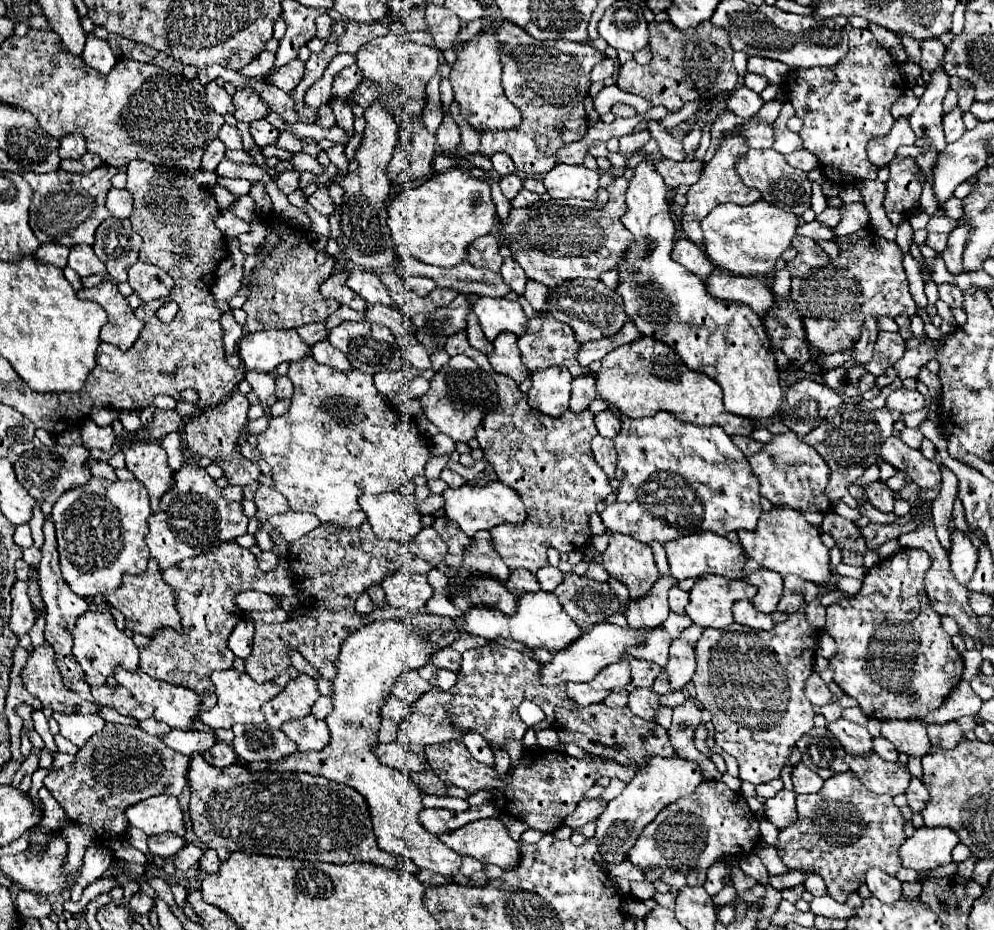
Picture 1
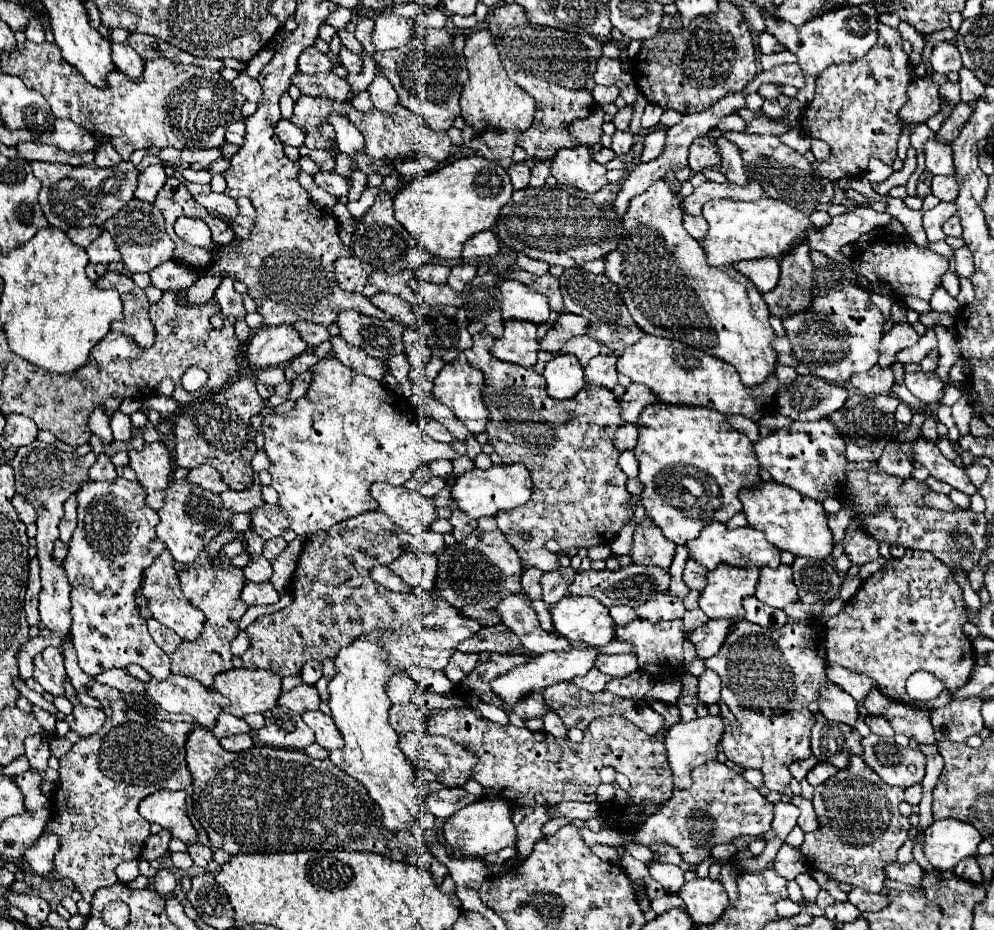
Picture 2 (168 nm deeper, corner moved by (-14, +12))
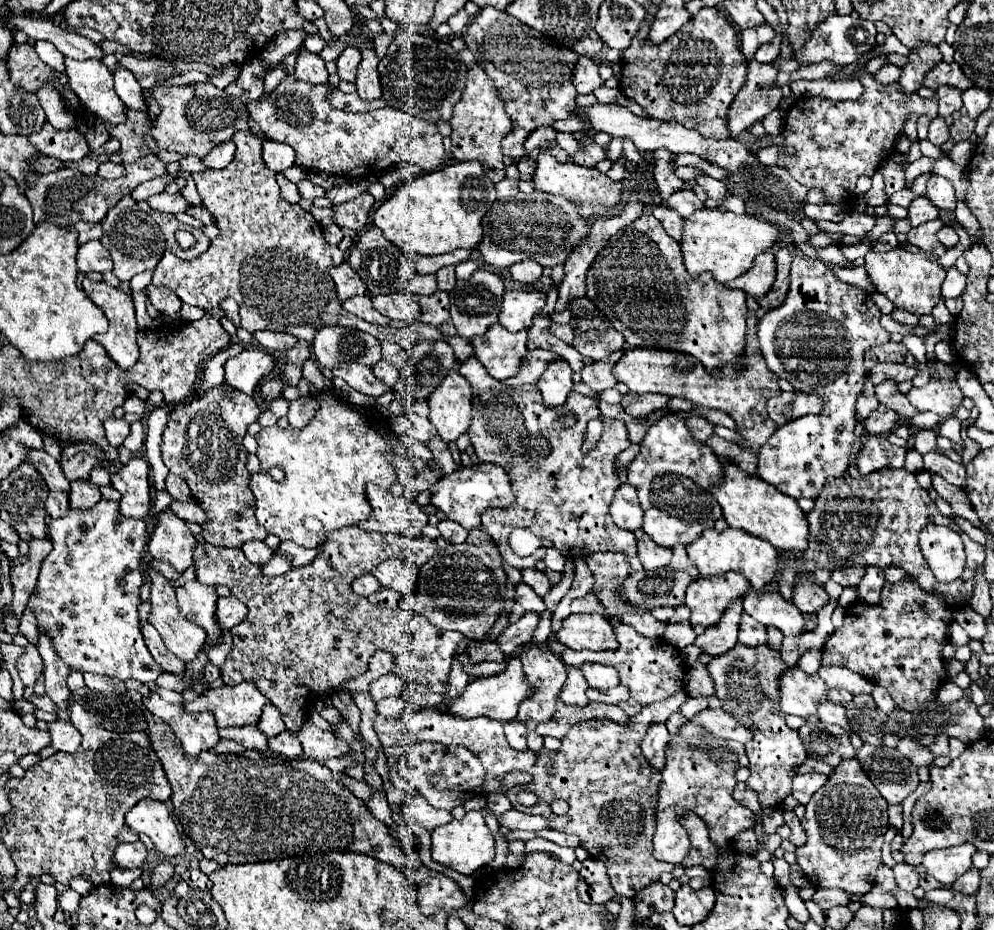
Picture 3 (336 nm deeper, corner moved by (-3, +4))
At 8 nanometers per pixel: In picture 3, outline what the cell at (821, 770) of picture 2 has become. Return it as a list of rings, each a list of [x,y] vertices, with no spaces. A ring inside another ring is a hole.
[[[797,774],[793,778],[793,796],[801,802],[807,804],[811,796],[827,782],[825,774]]]

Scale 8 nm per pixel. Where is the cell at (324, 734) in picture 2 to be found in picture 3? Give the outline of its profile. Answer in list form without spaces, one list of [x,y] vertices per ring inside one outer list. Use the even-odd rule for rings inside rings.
[[[309,720],[305,722],[305,726],[301,728],[301,732],[297,734],[303,746],[305,756],[317,760],[317,762],[325,762],[329,758],[337,758],[349,752],[349,748],[345,746],[345,742],[341,742],[341,738],[337,738],[337,734],[333,732],[325,732],[321,728],[317,728],[315,724],[311,724]]]

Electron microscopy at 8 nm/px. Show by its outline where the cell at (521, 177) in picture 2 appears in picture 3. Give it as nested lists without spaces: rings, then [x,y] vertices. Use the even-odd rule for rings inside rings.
[[[505,178],[505,180],[501,180],[499,184],[495,184],[497,196],[499,196],[499,198],[513,198],[513,196],[517,196],[517,194],[519,194],[517,182],[519,182],[519,180],[509,180],[509,178]]]

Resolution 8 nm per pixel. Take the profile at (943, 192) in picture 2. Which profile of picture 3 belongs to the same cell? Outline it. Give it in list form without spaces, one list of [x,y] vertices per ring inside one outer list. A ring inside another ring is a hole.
[[[919,196],[909,204],[907,220],[909,220],[911,228],[915,228],[915,226],[919,226],[923,222],[935,220],[935,218],[939,218],[939,212],[937,212],[937,208],[933,206],[933,202],[927,196]]]

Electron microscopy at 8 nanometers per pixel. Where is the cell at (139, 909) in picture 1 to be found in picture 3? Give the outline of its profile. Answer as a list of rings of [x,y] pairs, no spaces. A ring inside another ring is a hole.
[[[163,860],[161,864],[157,864],[157,868],[153,870],[153,874],[151,874],[151,890],[153,892],[159,892],[159,888],[173,876],[173,864],[171,862],[167,862],[167,860]]]

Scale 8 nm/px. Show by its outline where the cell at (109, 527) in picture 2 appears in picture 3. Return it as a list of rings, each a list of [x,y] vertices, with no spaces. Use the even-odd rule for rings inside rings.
[[[101,500],[87,510],[69,510],[63,518],[51,520],[47,536],[53,542],[53,550],[41,564],[37,588],[27,604],[27,608],[31,608],[31,612],[37,618],[39,632],[49,634],[49,638],[53,640],[53,648],[57,650],[57,656],[71,670],[95,672],[121,680],[133,678],[143,684],[155,682],[163,670],[153,660],[143,642],[137,614],[137,606],[141,604],[139,588],[143,584],[139,562],[147,556],[147,524],[143,520],[123,518],[119,514],[117,502]]]

